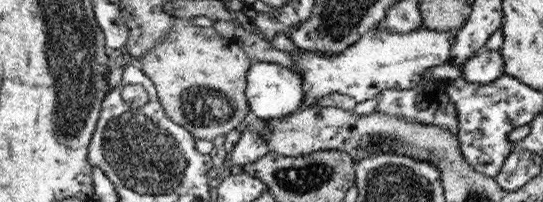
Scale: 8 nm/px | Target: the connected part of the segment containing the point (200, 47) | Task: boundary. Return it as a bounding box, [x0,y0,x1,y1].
[137,18,254,141]

